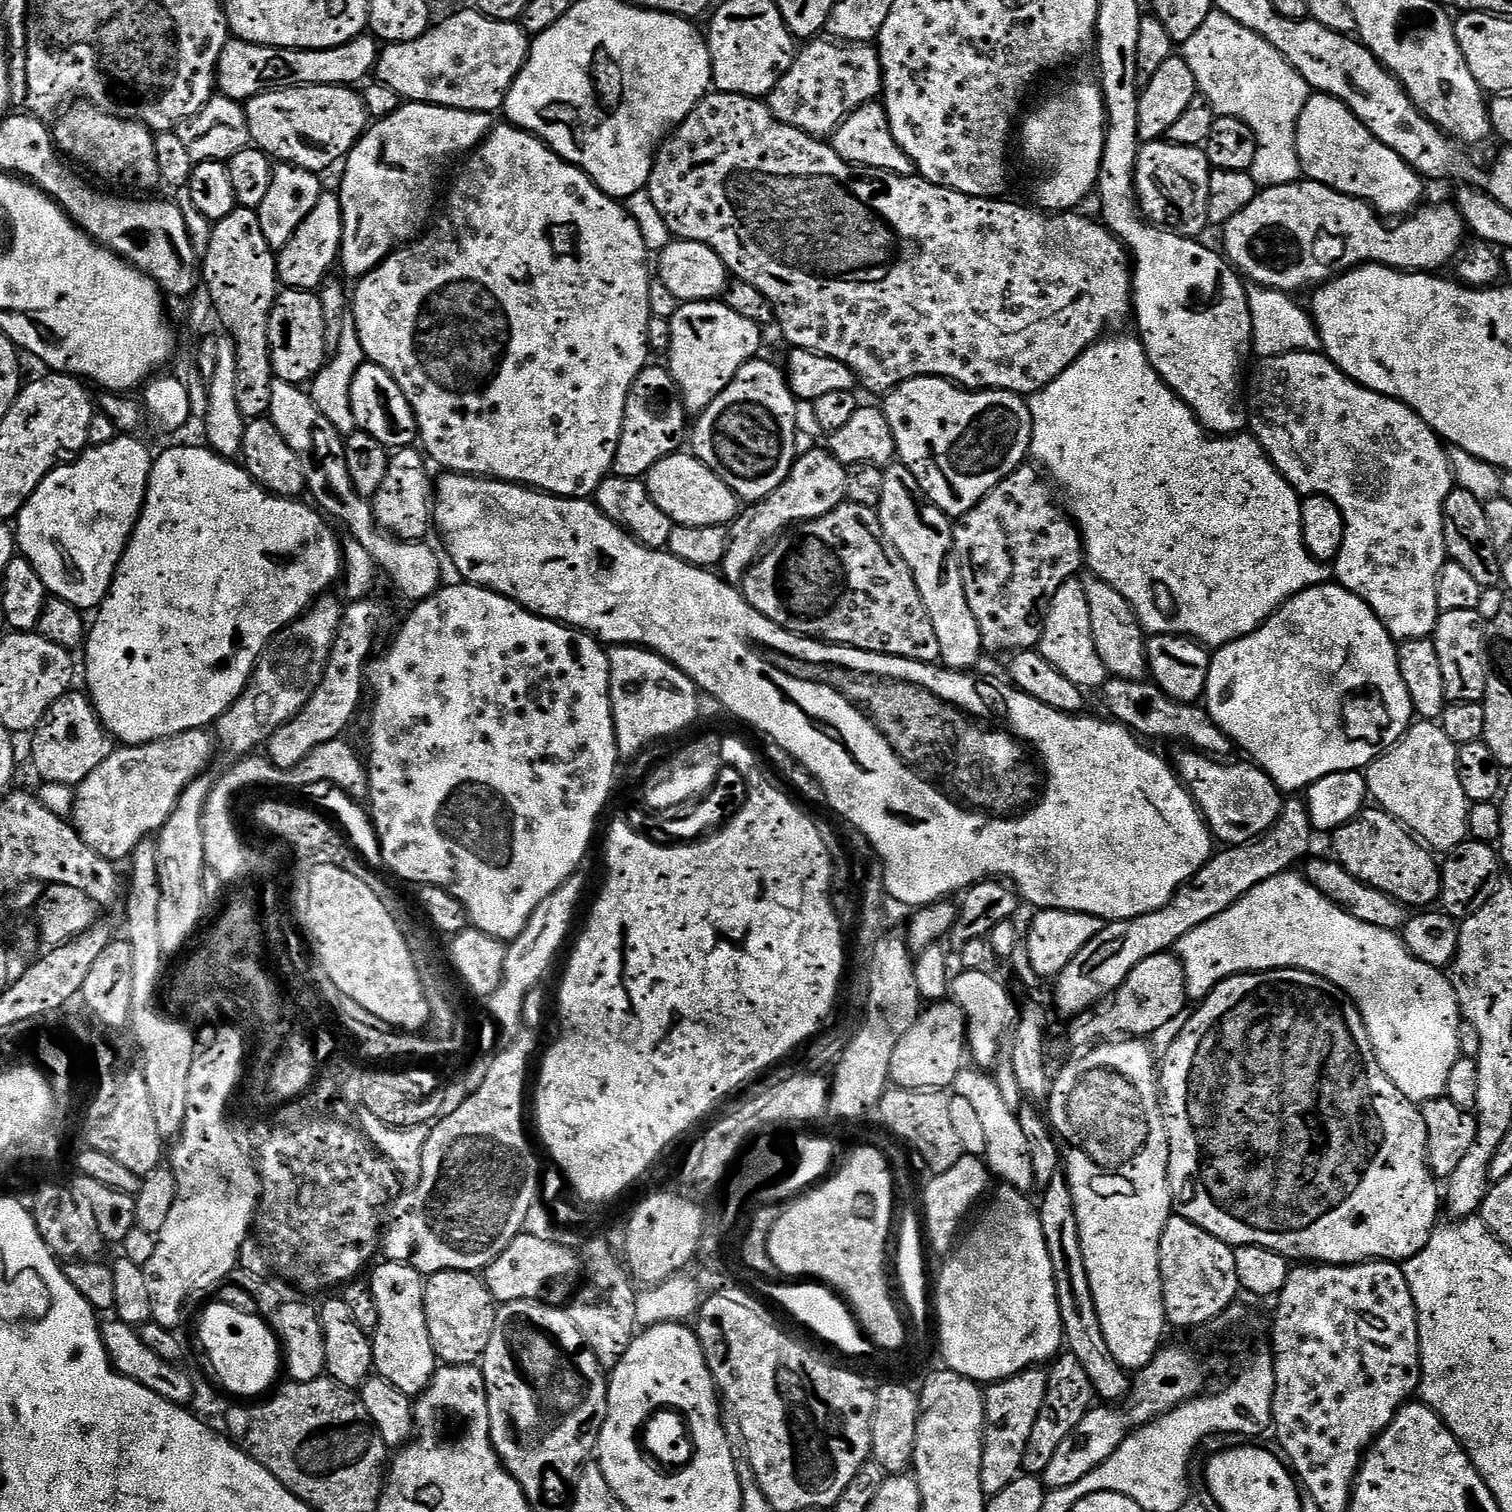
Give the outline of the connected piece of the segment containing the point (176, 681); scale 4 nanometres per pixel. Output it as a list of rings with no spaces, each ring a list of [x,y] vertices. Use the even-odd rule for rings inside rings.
[[[188,444],[185,448],[168,448],[161,456],[157,455],[153,459],[148,492],[144,495],[144,509],[140,512],[136,529],[128,537],[128,545],[120,565],[116,567],[116,576],[112,579],[108,596],[101,602],[95,613],[96,621],[93,624],[91,621],[86,632],[86,653],[88,652],[86,692],[91,697],[105,730],[121,745],[149,744],[152,740],[161,740],[195,728],[204,730],[215,725],[220,715],[230,710],[232,704],[246,690],[252,672],[260,662],[260,655],[267,650],[268,644],[282,629],[303,616],[317,598],[325,595],[335,580],[337,583],[341,579],[344,567],[342,540],[332,533],[333,525],[326,519],[325,513],[319,507],[311,503],[303,504],[304,502],[300,498],[275,496],[273,492],[266,491],[249,474],[247,468],[241,466],[235,459],[218,455],[207,446],[195,448],[194,445]]]

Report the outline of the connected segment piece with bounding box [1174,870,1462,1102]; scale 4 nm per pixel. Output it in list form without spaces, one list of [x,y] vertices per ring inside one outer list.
[[[1289,870],[1254,886],[1254,890],[1234,902],[1234,906],[1210,918],[1210,922],[1190,930],[1190,934],[1176,944],[1174,952],[1184,967],[1188,1000],[1203,1001],[1222,981],[1232,976],[1272,972],[1276,968],[1301,968],[1303,972],[1313,972],[1315,976],[1329,980],[1335,988],[1341,988],[1359,1008],[1372,1039],[1378,1066],[1382,1066],[1386,1078],[1402,1090],[1407,1100],[1441,1099],[1446,1093],[1446,1078],[1450,1078],[1454,1062],[1461,1059],[1458,1046],[1458,1030],[1462,1023],[1460,1003],[1447,975],[1411,956],[1397,933],[1358,922],[1358,918],[1339,908],[1308,883],[1307,875],[1300,873],[1299,876],[1298,873]]]

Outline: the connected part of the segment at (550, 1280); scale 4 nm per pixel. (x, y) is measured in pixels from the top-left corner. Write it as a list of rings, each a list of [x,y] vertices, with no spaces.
[[[522,1234],[518,1238],[514,1238],[514,1242],[503,1255],[497,1258],[489,1268],[483,1269],[482,1279],[488,1285],[492,1297],[501,1305],[541,1299],[547,1288],[547,1303],[563,1305],[565,1303],[563,1300],[568,1295],[569,1299],[573,1295],[574,1289],[581,1283],[580,1260],[570,1249],[563,1248],[562,1245],[555,1244],[554,1241],[547,1240],[544,1236],[528,1235]]]

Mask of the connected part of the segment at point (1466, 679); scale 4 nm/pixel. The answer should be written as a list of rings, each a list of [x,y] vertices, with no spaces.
[[[1476,610],[1441,612],[1430,639],[1438,650],[1442,665],[1442,683],[1451,702],[1481,702],[1486,694],[1488,677],[1488,629]]]

